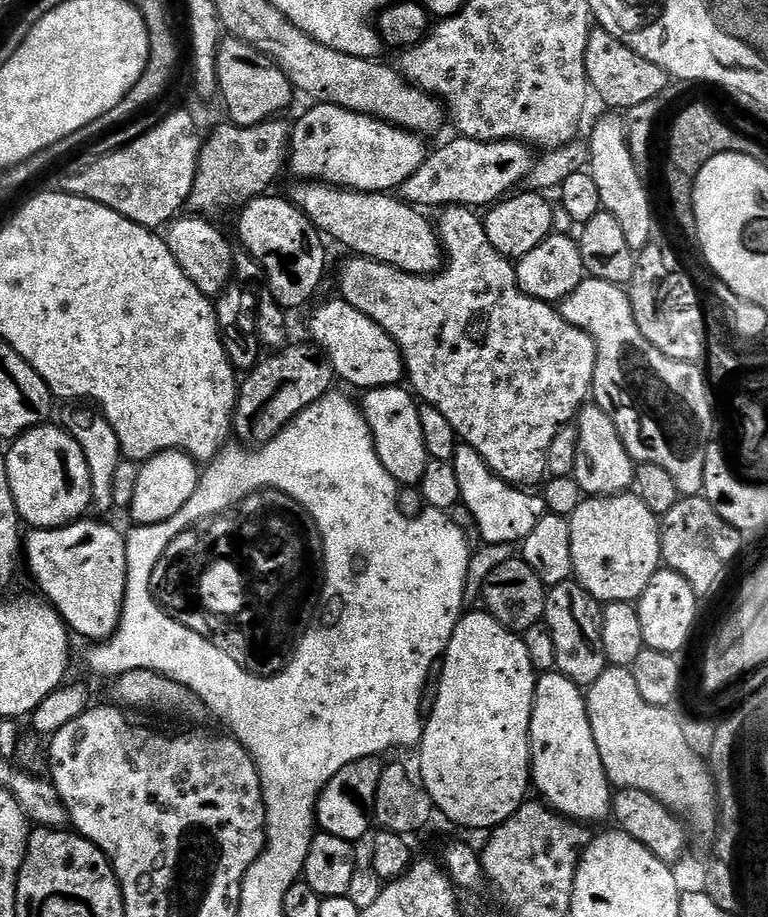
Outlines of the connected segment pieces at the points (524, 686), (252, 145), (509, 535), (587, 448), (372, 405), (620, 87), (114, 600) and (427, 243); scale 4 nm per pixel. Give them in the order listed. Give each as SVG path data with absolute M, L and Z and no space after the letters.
M483 610L470 612L461 615L456 623L442 657L440 681L435 685L438 698L434 702L434 710L426 717L424 734L418 745L418 775L439 815L441 812L446 819L464 828L491 830L506 822L506 818L525 803L528 788L530 792L532 743L528 731L538 673L530 662L530 654L526 654L523 639L517 633L499 624Z
M273 118L249 128L224 122L221 128L214 129L209 136L206 136L200 146L200 161L186 205L187 211L205 218L216 218L219 212L228 212L231 208L243 209L244 205L255 200L257 196L265 195L271 189L268 187L275 182L276 175L286 168L286 149L290 144L290 128L282 121L283 119Z
M461 443L451 460L458 474L458 490L460 503L466 505L470 514L474 514L476 531L481 541L488 544L519 545L538 526L538 522L546 515L543 495L532 493L523 487L507 484L501 476L490 470L486 462L466 443Z
M588 402L576 413L574 423L580 453L574 462L572 476L575 477L581 493L588 498L627 493L632 486L636 464L618 434L618 426L612 420L612 413L602 410L594 402Z
M404 386L370 388L363 396L362 411L382 466L386 466L390 478L394 478L397 485L419 485L430 457L426 450L426 438L422 438L421 405L417 397Z
M599 26L593 27L588 33L586 42L586 74L593 93L600 95L604 104L609 104L609 109L627 110L638 106L642 102L650 102L650 98L661 98L668 88L670 77L662 66L654 66L654 62L646 62L630 46L618 42L614 34L606 34Z
M81 518L63 528L37 528L22 540L22 556L41 588L43 599L59 612L73 633L85 636L88 642L103 642L115 634L126 598L126 542L125 533L112 524Z
M300 182L295 186L297 188L290 193L292 203L316 227L317 232L329 241L337 240L342 247L352 251L349 253L376 260L379 264L389 264L415 276L431 276L444 267L444 250L440 246L440 237L433 221L431 224L419 207L409 204L399 195L386 192L353 192L350 188L335 188L333 184L319 182Z

